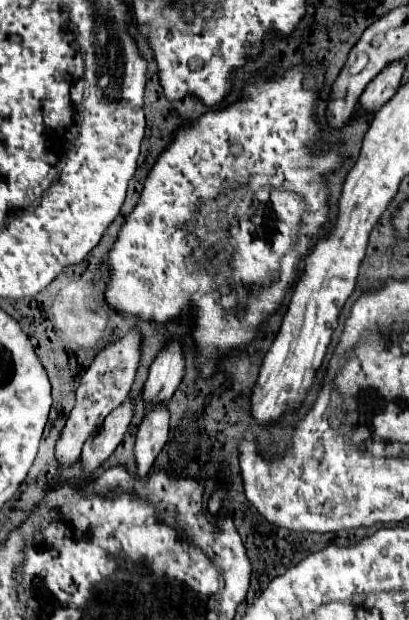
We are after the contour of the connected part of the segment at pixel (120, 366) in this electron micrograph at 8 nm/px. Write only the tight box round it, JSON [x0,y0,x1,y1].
[55,331,141,469]

